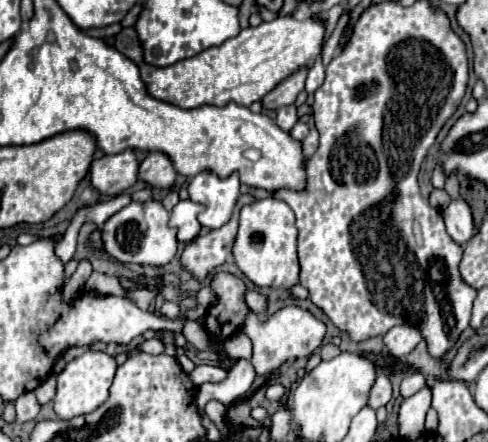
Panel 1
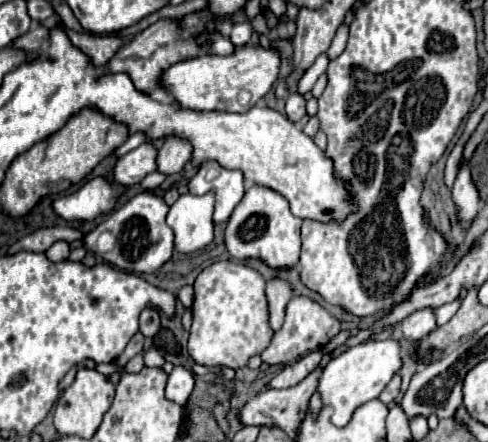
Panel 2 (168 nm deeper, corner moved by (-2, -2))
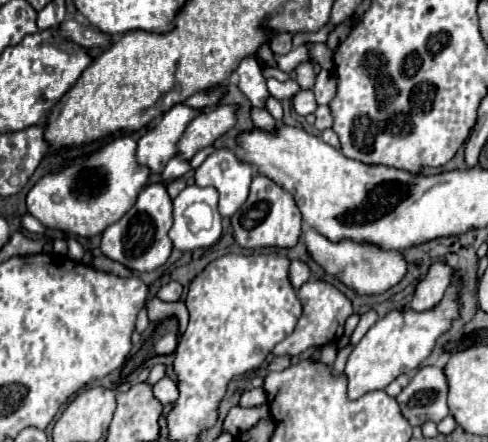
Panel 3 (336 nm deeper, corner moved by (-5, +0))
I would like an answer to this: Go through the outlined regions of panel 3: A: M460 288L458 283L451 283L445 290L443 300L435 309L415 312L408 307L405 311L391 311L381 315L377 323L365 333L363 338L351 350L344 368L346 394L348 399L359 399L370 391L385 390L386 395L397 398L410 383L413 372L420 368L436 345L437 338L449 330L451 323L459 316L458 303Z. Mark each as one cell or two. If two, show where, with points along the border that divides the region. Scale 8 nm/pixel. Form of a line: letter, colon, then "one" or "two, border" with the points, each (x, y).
A: two, border (410, 375), (408, 373), (399, 374), (385, 389)

